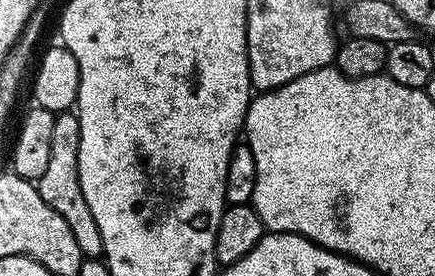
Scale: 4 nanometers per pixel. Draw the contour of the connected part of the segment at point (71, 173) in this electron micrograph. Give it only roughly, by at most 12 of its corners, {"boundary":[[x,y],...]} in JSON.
{"boundary":[[80,117],[54,120],[42,200],[84,258],[104,253],[78,180]]}

